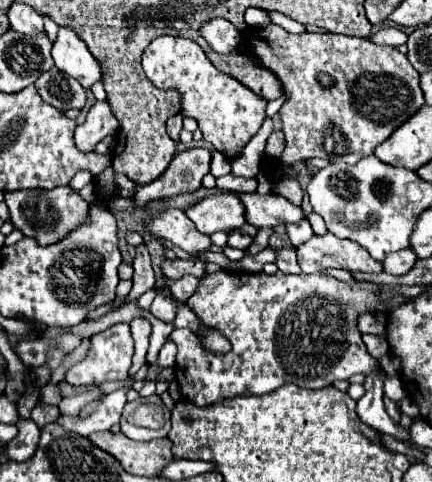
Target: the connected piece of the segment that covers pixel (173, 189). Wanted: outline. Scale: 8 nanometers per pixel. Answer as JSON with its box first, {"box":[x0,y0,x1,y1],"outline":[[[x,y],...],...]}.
{"box":[135,148,211,206],"outline":[[[193,148],[179,152],[157,180],[139,186],[135,194],[137,206],[145,206],[151,200],[161,200],[183,192],[199,190],[201,178],[209,172],[209,164],[211,164],[211,152],[207,148]]]}

